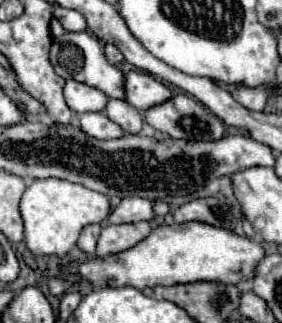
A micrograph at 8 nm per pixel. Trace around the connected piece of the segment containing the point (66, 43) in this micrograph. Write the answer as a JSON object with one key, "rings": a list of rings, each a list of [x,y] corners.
{"rings":[[[79,31],[79,33],[65,33],[57,39],[53,39],[51,45],[51,65],[55,67],[55,73],[63,79],[75,79],[79,83],[87,83],[99,91],[103,91],[107,97],[113,99],[125,99],[125,91],[123,91],[123,79],[125,75],[121,73],[119,67],[111,65],[105,55],[103,55],[103,45],[101,41],[87,33],[87,31]]]}

